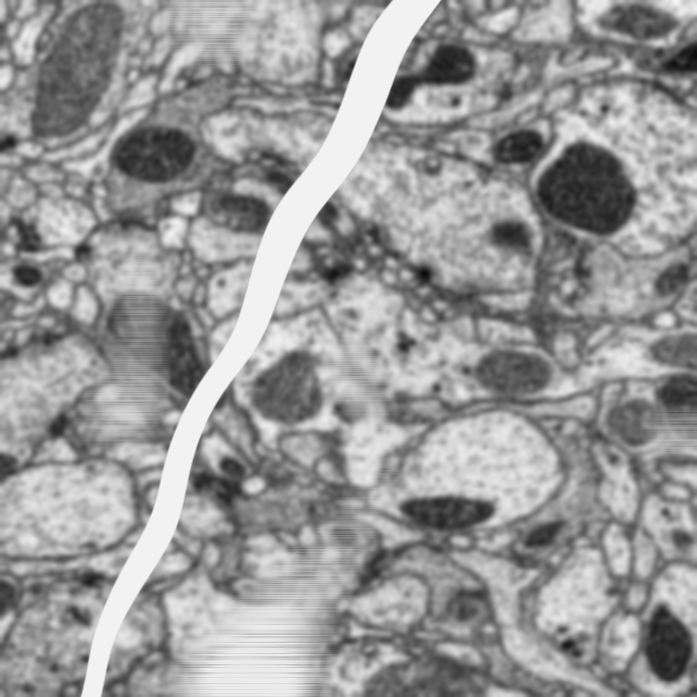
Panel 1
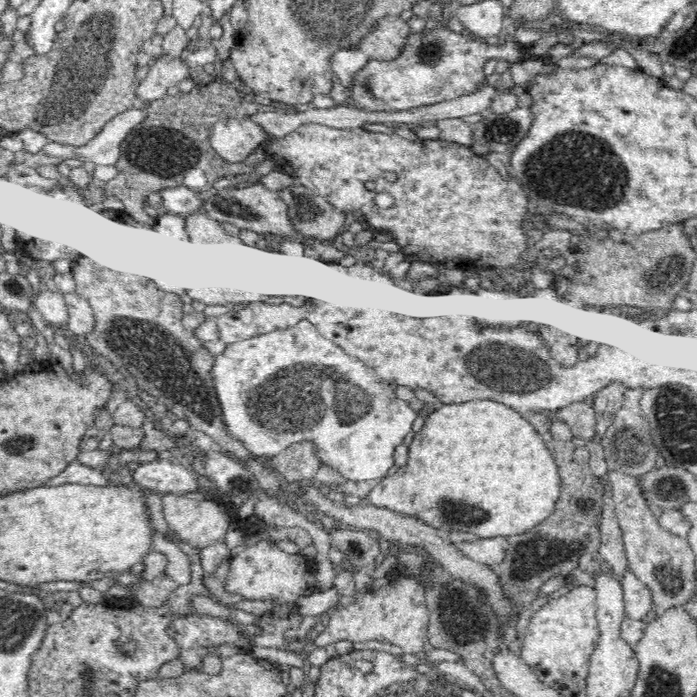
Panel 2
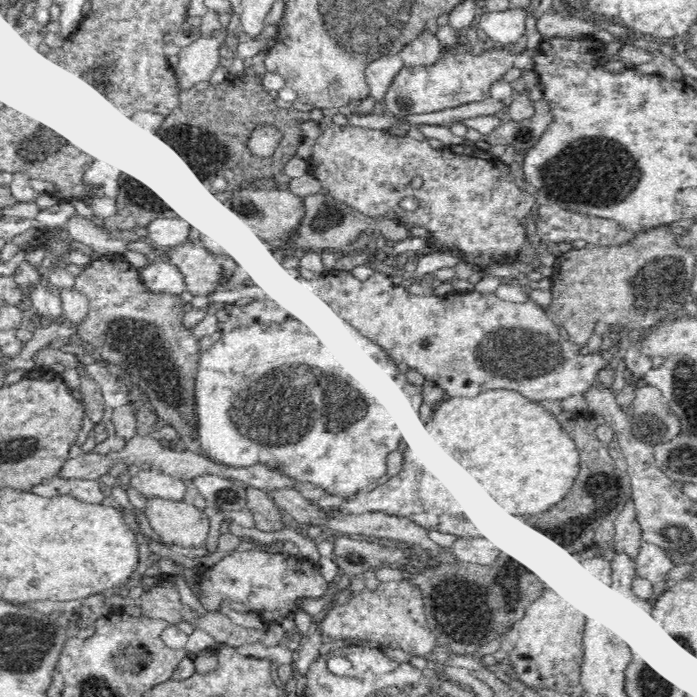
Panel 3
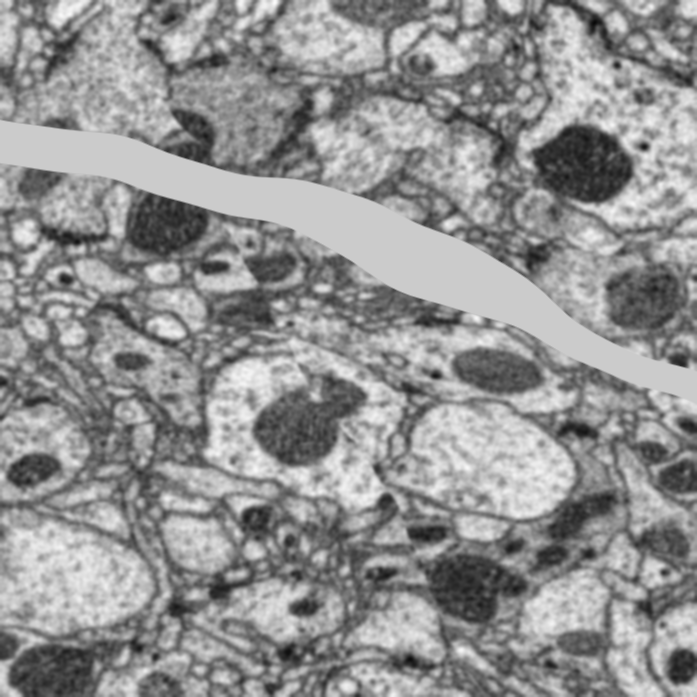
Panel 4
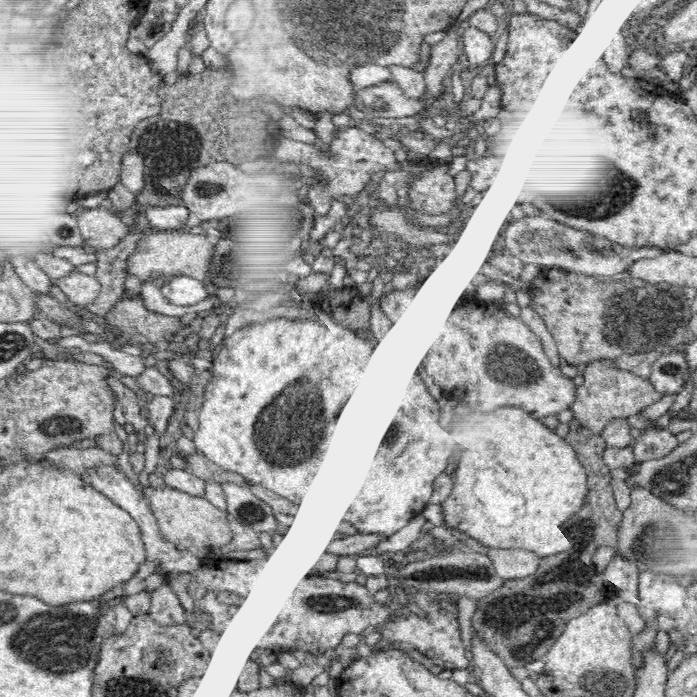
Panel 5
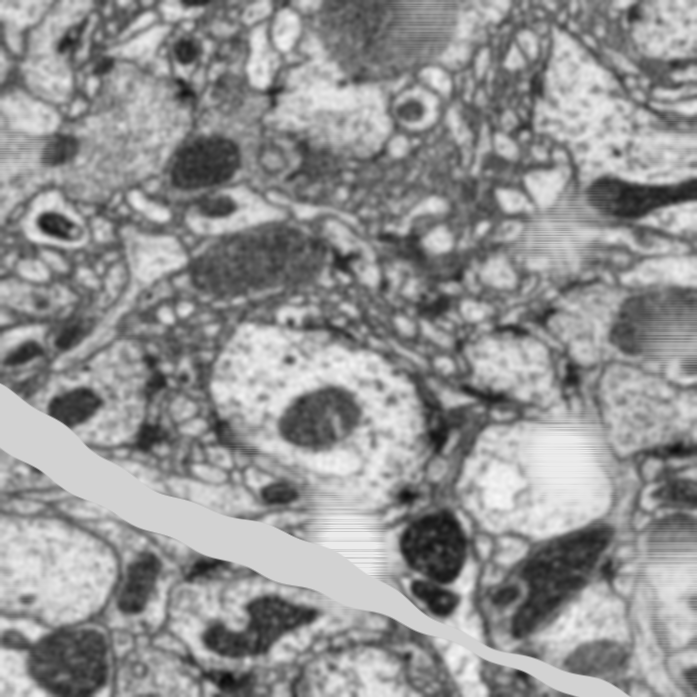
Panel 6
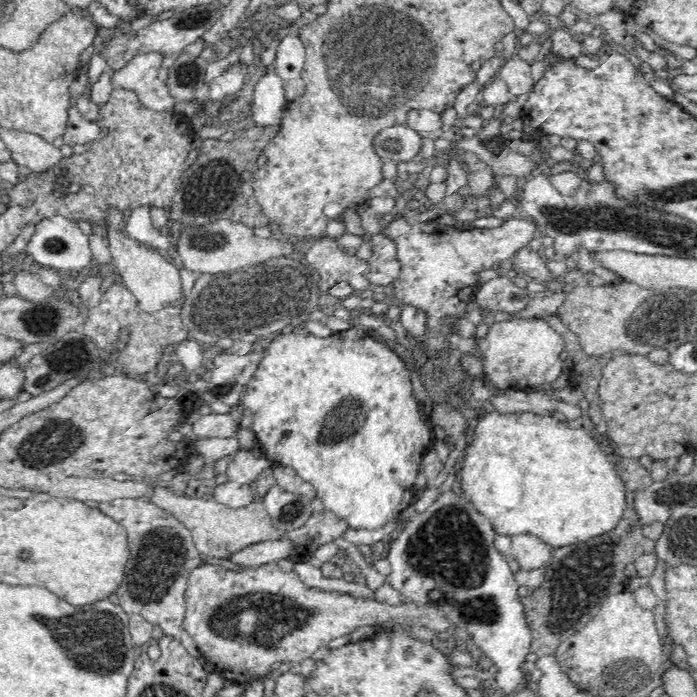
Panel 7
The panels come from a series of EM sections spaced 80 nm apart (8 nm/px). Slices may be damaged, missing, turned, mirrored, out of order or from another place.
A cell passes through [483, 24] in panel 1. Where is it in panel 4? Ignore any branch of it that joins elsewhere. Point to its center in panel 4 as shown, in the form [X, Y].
[512, 2]

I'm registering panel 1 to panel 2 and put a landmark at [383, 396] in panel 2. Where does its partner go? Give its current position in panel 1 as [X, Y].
[390, 412]

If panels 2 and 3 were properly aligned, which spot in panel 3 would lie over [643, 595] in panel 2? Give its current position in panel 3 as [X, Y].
[650, 552]

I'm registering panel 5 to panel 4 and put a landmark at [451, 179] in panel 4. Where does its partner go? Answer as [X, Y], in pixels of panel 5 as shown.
[418, 195]

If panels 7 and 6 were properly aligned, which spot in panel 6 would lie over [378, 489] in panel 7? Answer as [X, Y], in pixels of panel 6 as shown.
[375, 486]

